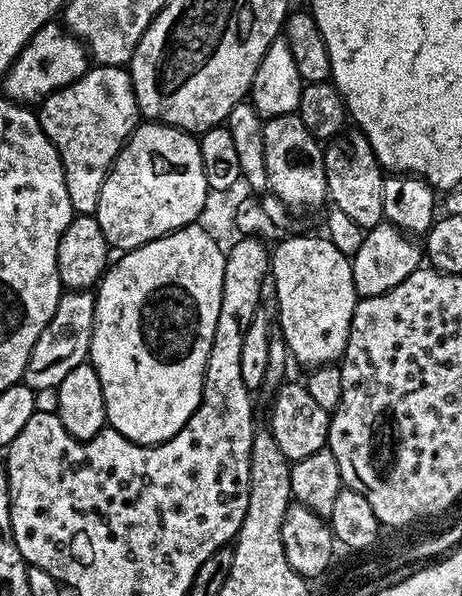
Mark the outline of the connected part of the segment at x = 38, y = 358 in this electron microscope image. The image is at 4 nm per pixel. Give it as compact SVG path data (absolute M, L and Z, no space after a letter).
M68 291L61 296L50 323L46 323L46 327L42 327L42 335L38 335L38 343L34 343L34 351L30 351L30 359L24 368L23 384L29 385L33 391L38 389L57 389L62 383L62 379L66 379L66 375L70 375L70 371L74 371L74 367L83 365L89 360L94 336L95 310L96 298L91 292Z

